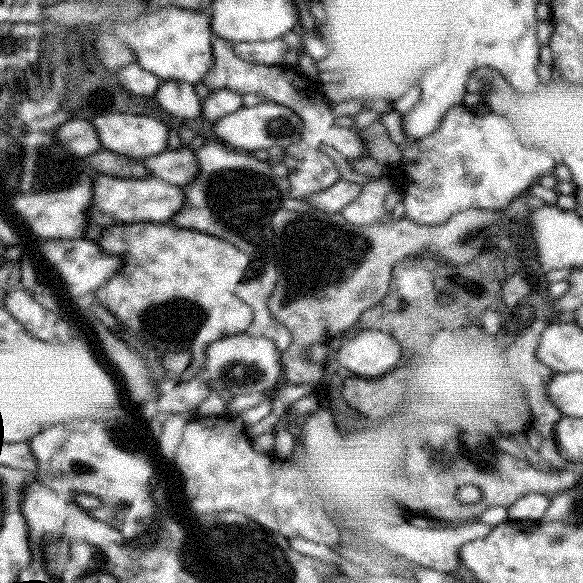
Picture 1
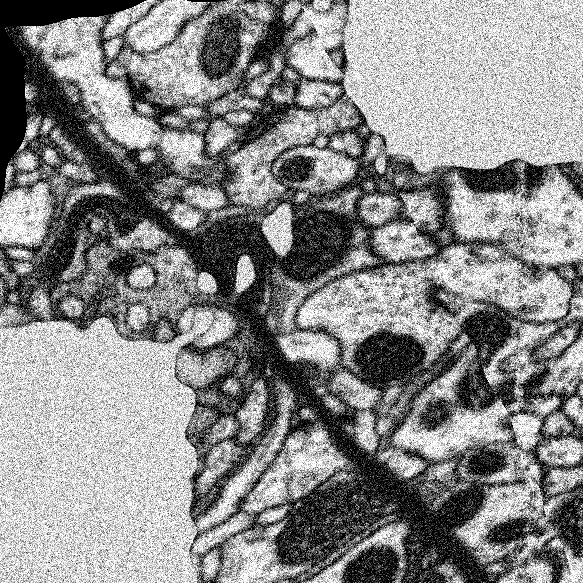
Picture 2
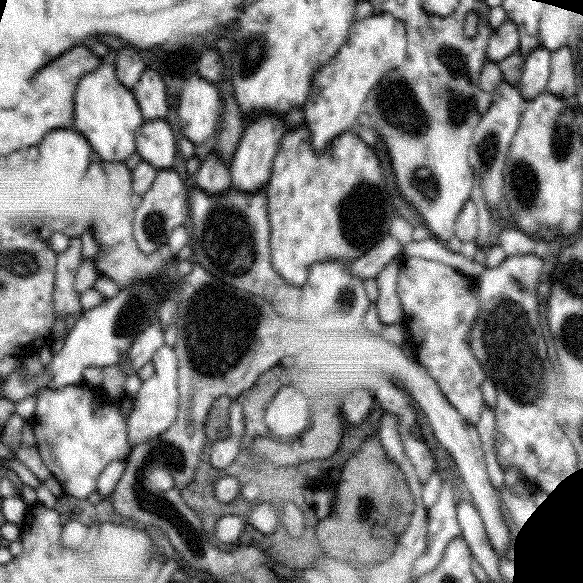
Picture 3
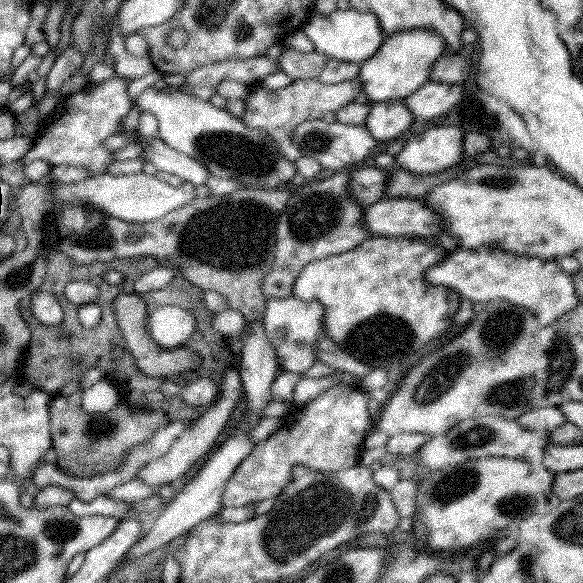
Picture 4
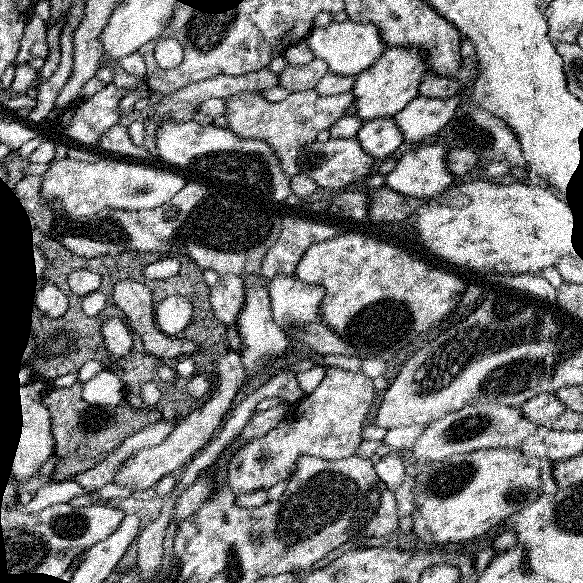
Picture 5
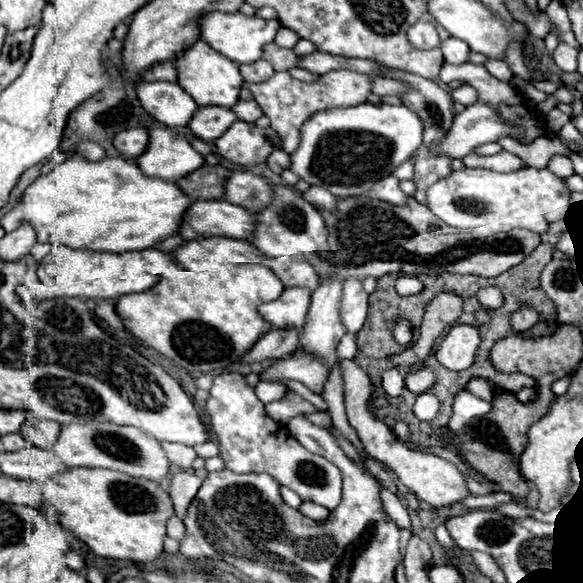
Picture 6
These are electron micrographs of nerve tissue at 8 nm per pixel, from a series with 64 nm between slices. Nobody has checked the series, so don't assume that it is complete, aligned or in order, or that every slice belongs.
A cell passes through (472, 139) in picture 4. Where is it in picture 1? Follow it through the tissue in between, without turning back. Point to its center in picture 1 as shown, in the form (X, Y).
(77, 135)

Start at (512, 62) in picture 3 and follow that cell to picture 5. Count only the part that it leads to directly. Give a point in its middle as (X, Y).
(570, 421)

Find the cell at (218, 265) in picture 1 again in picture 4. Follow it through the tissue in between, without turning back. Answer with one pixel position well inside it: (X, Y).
(377, 303)

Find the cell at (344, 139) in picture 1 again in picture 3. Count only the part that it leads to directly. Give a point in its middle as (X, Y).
(90, 298)

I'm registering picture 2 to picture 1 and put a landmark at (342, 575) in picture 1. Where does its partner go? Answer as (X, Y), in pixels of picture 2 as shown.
(230, 548)

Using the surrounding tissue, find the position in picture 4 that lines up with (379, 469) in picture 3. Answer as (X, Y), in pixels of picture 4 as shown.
(150, 429)

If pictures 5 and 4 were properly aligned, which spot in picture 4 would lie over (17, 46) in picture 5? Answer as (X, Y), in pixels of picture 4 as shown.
(23, 32)

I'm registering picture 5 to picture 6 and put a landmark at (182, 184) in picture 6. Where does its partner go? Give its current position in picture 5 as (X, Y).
(404, 208)

